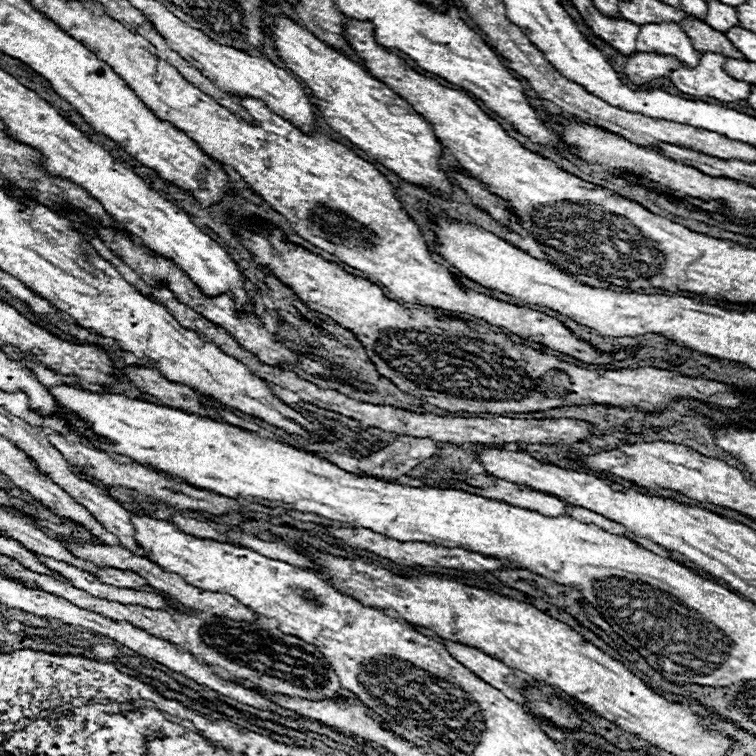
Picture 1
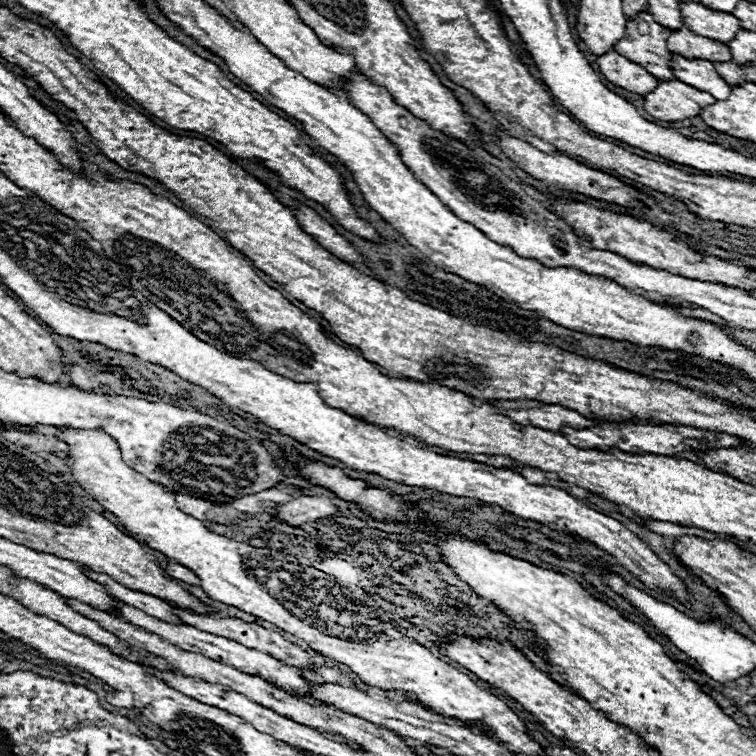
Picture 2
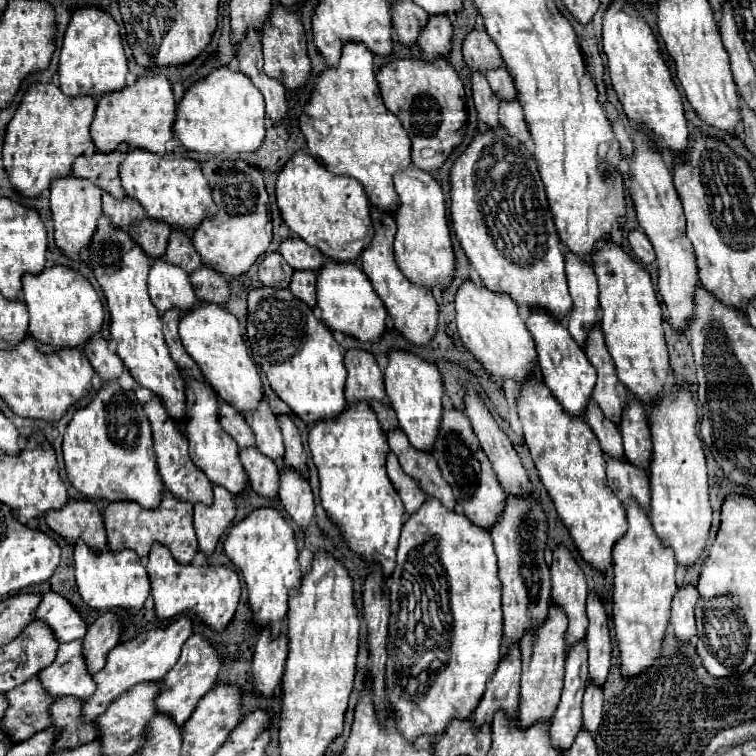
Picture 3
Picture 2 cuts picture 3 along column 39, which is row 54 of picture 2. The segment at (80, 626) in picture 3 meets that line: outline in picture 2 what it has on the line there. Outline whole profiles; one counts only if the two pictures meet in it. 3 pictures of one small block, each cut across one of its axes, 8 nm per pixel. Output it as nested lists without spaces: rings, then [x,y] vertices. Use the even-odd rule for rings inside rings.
[[[608,52],[598,58],[600,72],[616,86],[626,88],[634,94],[644,96],[646,92],[652,92],[658,84],[656,76],[646,72],[640,64],[630,62],[628,58],[620,56],[618,52]]]

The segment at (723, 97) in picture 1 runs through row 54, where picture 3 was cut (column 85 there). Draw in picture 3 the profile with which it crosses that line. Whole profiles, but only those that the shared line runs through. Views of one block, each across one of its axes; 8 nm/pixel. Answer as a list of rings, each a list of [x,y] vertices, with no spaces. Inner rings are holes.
[[[178,618],[176,622],[172,622],[164,628],[154,628],[154,630],[142,632],[134,640],[120,644],[114,650],[110,650],[110,654],[106,656],[106,666],[94,674],[96,692],[84,702],[82,720],[84,722],[96,720],[108,708],[108,704],[114,702],[114,698],[118,698],[118,694],[126,692],[134,684],[158,682],[166,674],[166,670],[170,670],[176,664],[178,654],[182,650],[182,644],[190,636],[192,636],[192,622],[188,618]]]

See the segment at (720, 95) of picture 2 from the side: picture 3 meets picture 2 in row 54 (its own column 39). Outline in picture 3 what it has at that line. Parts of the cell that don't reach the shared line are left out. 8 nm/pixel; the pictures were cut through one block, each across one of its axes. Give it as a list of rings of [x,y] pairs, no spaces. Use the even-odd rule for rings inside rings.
[[[82,640],[60,644],[54,662],[46,666],[38,678],[46,694],[52,698],[74,696],[78,700],[88,700],[96,690],[96,684],[86,672],[86,662],[82,658]]]

